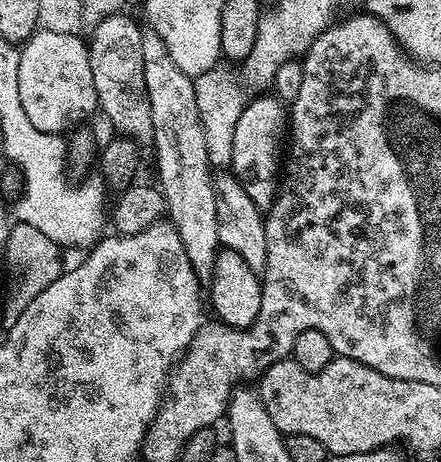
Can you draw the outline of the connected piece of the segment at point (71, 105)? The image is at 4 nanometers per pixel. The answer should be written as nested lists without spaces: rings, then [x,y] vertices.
[[[35,30],[31,38],[21,43],[18,51],[20,56],[20,101],[28,121],[40,132],[65,135],[66,130],[73,131],[81,118],[98,110],[96,84],[92,84],[92,64],[90,63],[90,47],[74,34],[65,34],[62,30]]]

